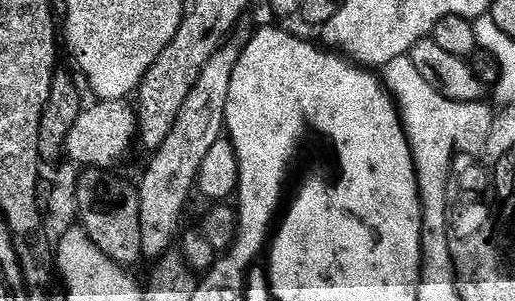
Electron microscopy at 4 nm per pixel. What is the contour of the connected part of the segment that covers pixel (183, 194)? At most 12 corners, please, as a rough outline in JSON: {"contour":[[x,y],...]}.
{"contour":[[242,44],[205,63],[137,181],[148,262],[176,244],[201,159],[224,136]]}

